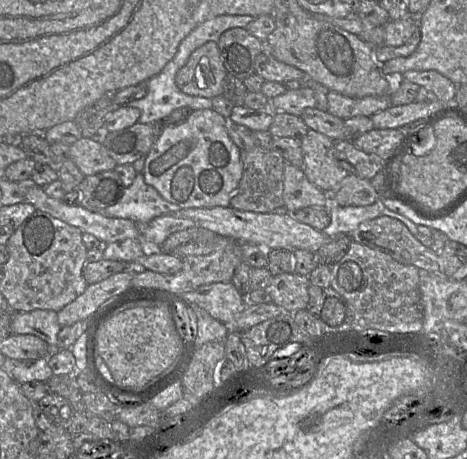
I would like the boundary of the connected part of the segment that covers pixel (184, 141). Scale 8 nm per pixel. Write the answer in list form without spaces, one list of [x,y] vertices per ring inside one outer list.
[[[198,109],[185,122],[163,127],[146,155],[145,183],[180,208],[228,207],[242,177],[241,150],[226,129],[226,118],[210,109]]]

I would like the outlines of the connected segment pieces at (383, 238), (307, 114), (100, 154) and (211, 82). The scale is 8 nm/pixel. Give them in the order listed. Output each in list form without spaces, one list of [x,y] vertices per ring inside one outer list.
[[[381,216],[364,221],[350,237],[352,241],[387,253],[401,264],[415,266],[422,273],[440,272],[439,257],[397,219]]]
[[[316,107],[306,108],[300,117],[303,119],[309,129],[320,132],[333,141],[351,141],[351,132],[345,127],[344,120],[330,114],[329,112],[321,111]]]
[[[82,137],[69,146],[69,156],[85,176],[114,170],[116,161],[109,156],[97,138]]]
[[[210,41],[197,48],[177,72],[175,82],[185,94],[213,98],[222,95],[227,71],[217,42]]]

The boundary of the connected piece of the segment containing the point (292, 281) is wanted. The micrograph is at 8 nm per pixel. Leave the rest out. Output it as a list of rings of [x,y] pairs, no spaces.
[[[284,273],[273,276],[270,284],[265,288],[265,291],[271,296],[272,302],[288,313],[294,313],[301,309],[306,309],[309,302],[309,278],[296,273]]]

